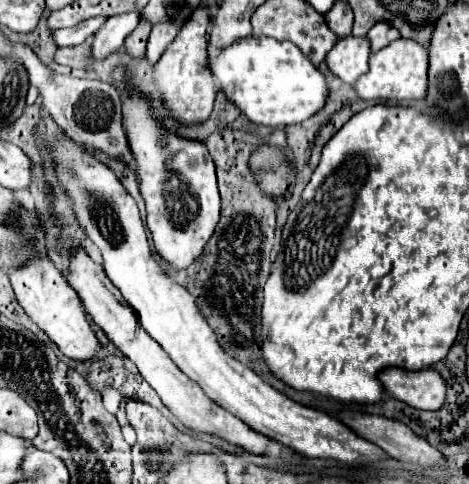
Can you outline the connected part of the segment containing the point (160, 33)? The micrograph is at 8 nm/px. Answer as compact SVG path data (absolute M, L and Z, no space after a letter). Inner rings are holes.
M169 22L153 26L151 36L149 36L149 42L147 42L145 58L147 58L151 64L155 64L155 62L163 56L165 48L173 42L175 36L177 36L177 28L175 28L173 24L169 24Z

